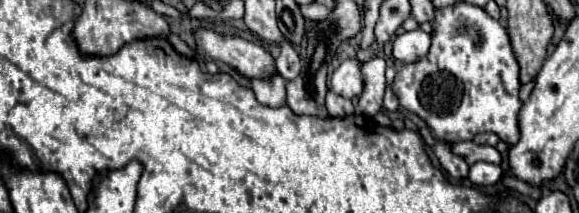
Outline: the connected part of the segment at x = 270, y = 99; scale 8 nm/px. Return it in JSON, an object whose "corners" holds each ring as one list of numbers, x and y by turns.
{"corners":[[274,74,270,78,254,78,250,80,252,90,256,92,256,98,266,106,282,106,286,104,286,80,280,74]]}

